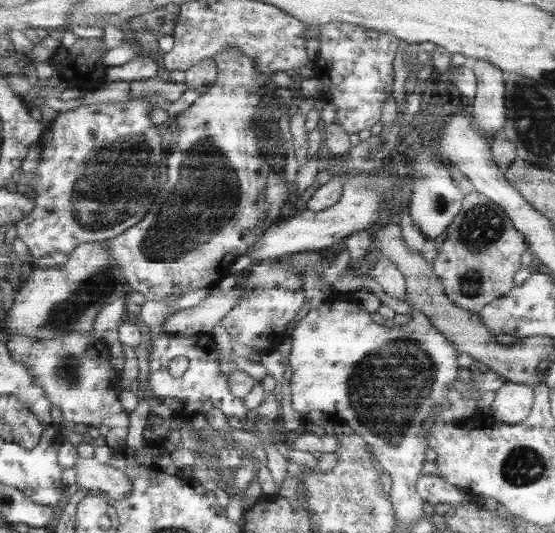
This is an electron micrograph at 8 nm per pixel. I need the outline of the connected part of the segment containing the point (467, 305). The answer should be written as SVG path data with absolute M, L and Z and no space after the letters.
M469 193L462 199L462 208L446 231L449 233L432 270L441 280L445 295L457 307L475 313L514 288L514 275L522 266L521 255L528 245L501 206L479 193Z

